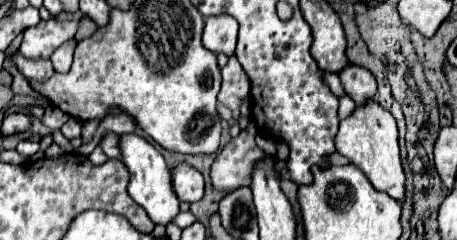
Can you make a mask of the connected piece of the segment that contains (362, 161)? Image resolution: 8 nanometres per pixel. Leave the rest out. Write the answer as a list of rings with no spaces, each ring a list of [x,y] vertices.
[[[369,100],[365,106],[357,106],[347,120],[341,120],[335,146],[339,154],[347,156],[357,168],[363,170],[373,188],[387,192],[399,202],[405,200],[405,172],[399,156],[397,124],[395,118],[387,110],[383,110],[375,100]]]

